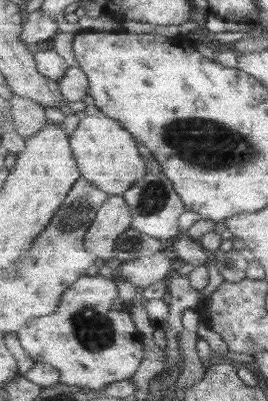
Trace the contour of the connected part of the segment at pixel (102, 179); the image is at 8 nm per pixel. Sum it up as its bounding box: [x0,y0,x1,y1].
[71,113,147,195]

